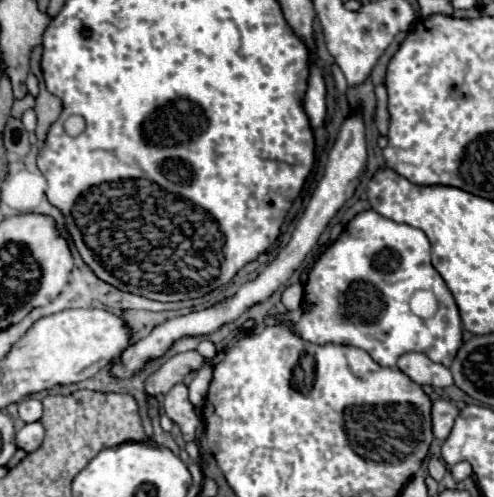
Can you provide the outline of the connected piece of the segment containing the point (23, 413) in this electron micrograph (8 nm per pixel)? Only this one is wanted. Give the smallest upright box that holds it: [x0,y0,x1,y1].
[18,399,42,423]

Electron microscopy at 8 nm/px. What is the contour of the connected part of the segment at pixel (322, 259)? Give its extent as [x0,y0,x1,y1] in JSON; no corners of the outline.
[300,209,462,367]

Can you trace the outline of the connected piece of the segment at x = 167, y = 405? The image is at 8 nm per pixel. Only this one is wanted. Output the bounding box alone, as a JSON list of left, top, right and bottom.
[164,383,202,441]

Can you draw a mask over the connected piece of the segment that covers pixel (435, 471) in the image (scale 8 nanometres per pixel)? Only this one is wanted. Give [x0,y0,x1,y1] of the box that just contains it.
[428,457,446,481]

